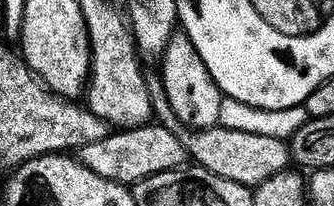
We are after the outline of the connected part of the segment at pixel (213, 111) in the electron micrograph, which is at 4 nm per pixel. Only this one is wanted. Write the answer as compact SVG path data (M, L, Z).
M176 31L167 47L161 53L163 68L163 92L171 112L184 124L187 130L202 130L216 127L222 102L225 99L218 86L213 82L209 70L197 54L190 38L183 31Z

